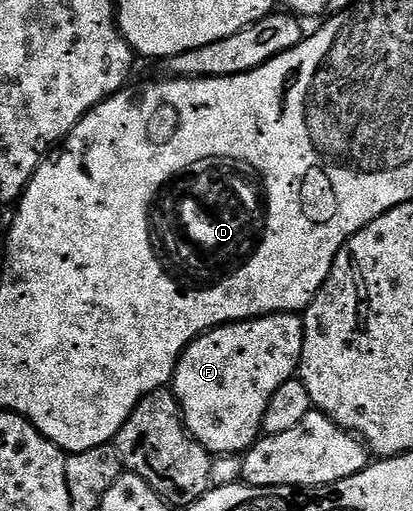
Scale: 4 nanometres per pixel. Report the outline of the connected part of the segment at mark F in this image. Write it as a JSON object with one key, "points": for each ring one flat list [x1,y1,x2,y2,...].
{"points":[[268,313,265,317,252,317,250,321,232,321,230,325,219,325,216,329,210,329,202,333,196,341,188,345,187,350,179,356,179,362,175,368,173,378,173,392,179,400,179,408,183,414,183,424,186,425,192,437,197,438,204,445,208,453,212,455,234,454,242,455,259,440,265,419,265,411,269,407,269,399,286,381,296,376,303,350,303,318,299,313]]}

